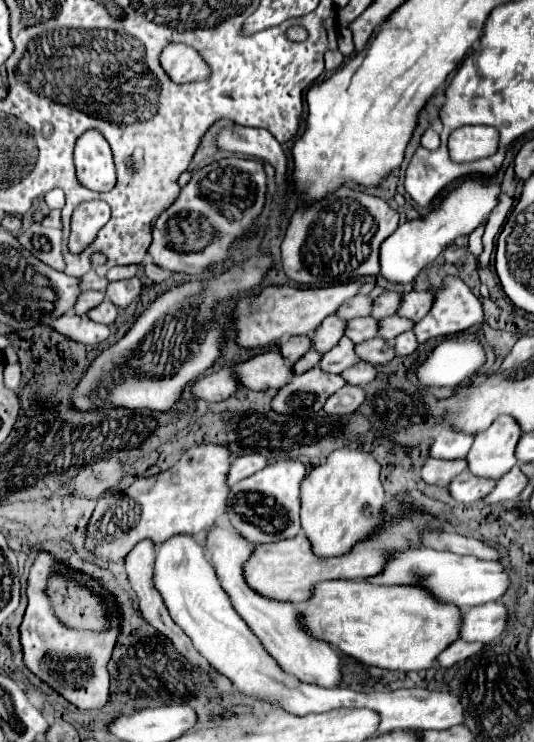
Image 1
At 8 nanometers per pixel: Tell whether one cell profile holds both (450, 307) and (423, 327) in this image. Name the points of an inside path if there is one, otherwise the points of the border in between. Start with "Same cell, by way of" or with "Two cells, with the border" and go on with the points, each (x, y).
Same cell, by way of (440, 331), (432, 325)

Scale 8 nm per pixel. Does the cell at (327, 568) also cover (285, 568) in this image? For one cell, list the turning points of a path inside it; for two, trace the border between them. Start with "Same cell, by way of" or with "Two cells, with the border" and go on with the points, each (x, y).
Same cell, by way of (306, 568)

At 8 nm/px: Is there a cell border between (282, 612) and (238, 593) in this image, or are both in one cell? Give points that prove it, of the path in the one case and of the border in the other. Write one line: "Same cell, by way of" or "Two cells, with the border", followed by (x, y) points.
Same cell, by way of (259, 605)

